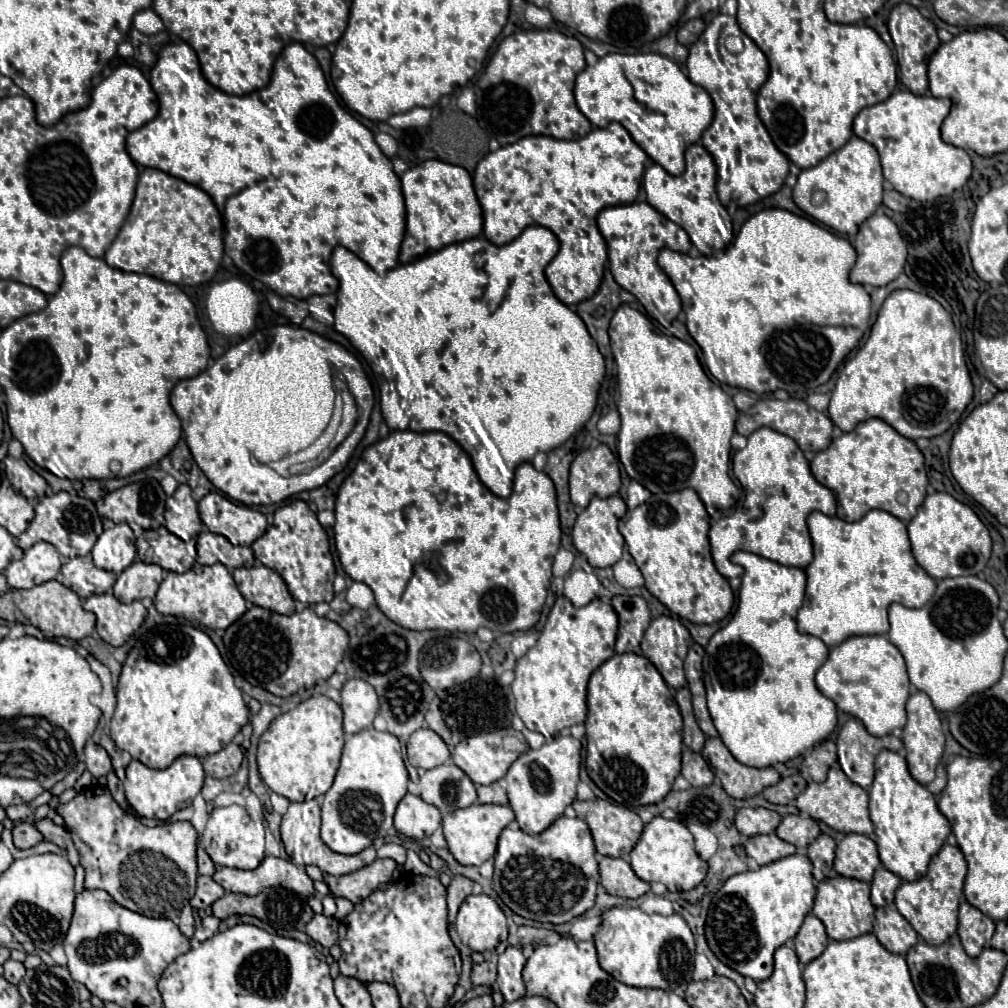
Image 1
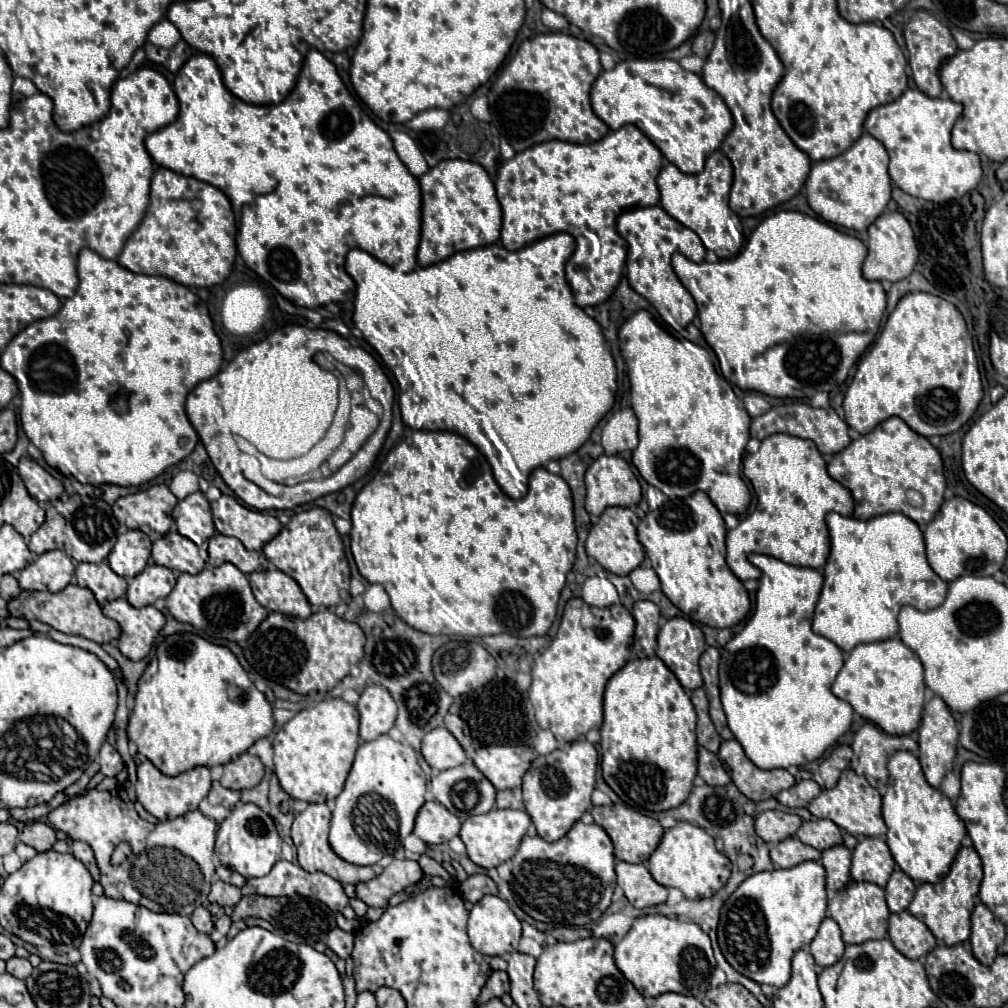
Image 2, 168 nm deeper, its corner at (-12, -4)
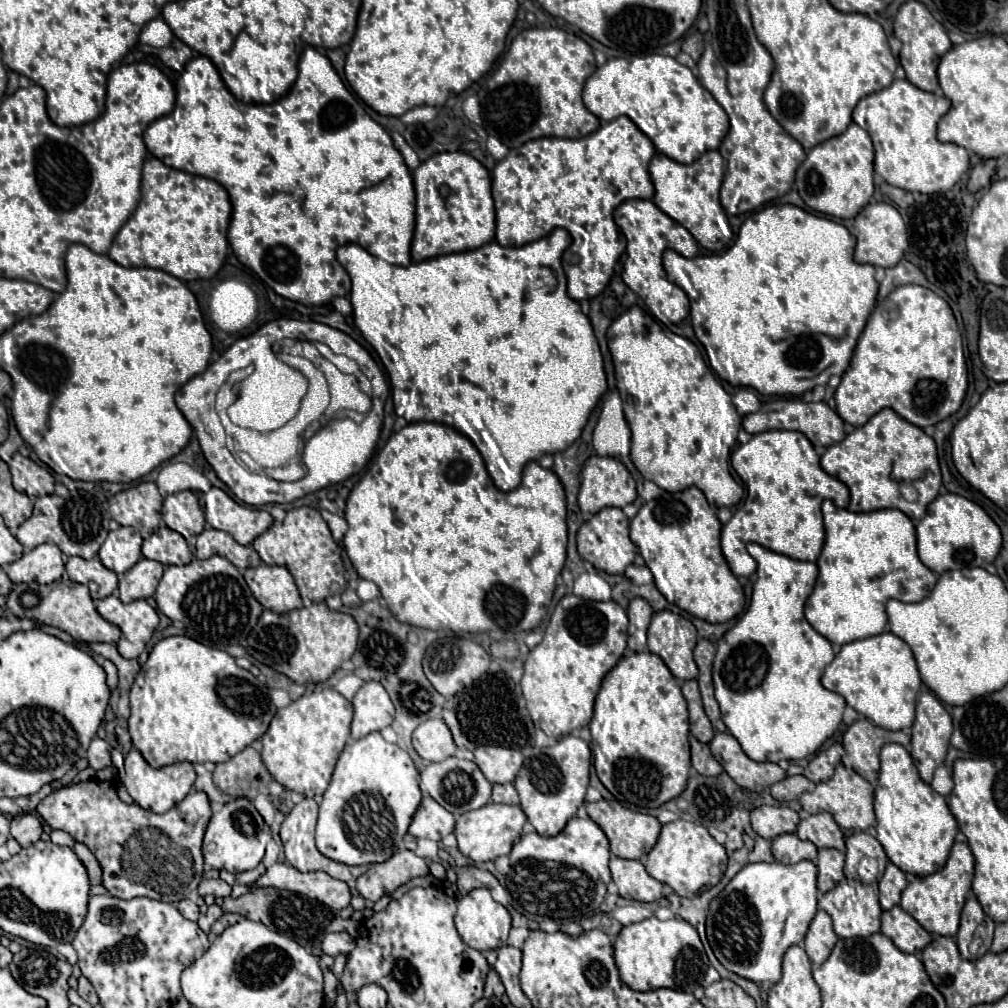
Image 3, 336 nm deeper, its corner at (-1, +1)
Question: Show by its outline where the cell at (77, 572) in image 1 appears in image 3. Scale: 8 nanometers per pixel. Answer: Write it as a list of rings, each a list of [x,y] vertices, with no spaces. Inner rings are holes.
[[[69,557],[65,567],[67,567],[67,575],[71,581],[83,583],[91,589],[93,601],[105,599],[113,595],[113,591],[117,589],[117,575],[111,569],[107,569],[99,561],[99,557],[93,557],[93,559]]]

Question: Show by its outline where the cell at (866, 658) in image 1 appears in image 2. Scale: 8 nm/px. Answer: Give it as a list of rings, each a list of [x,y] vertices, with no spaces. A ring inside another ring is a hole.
[[[900,638],[858,644],[838,672],[832,694],[848,702],[862,718],[876,722],[888,734],[910,734],[918,728],[924,708],[924,670],[920,658]]]

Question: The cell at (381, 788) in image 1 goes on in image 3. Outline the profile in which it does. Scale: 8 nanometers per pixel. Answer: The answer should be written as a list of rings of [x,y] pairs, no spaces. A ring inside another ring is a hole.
[[[391,727],[369,733],[367,737],[345,745],[343,753],[339,755],[331,785],[323,793],[317,819],[317,849],[325,857],[345,865],[371,865],[387,861],[401,847],[403,835],[407,833],[409,823],[421,803],[421,789],[417,783],[419,771],[415,769],[411,757],[397,747],[393,733]]]

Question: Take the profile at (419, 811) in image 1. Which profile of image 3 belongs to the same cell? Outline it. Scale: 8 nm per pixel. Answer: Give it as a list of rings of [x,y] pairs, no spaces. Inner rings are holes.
[[[425,795],[411,825],[409,833],[413,837],[427,837],[433,841],[441,841],[445,835],[453,833],[455,829],[455,819],[453,815],[443,809],[433,797]]]

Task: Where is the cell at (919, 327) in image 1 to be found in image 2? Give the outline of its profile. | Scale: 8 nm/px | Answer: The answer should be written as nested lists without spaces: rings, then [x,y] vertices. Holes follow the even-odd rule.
[[[926,292],[906,294],[888,316],[876,346],[858,362],[854,380],[844,396],[846,424],[860,434],[868,434],[890,416],[902,418],[914,432],[930,436],[946,436],[962,428],[976,412],[982,400],[982,382],[977,356],[966,322],[956,306],[940,296]]]

